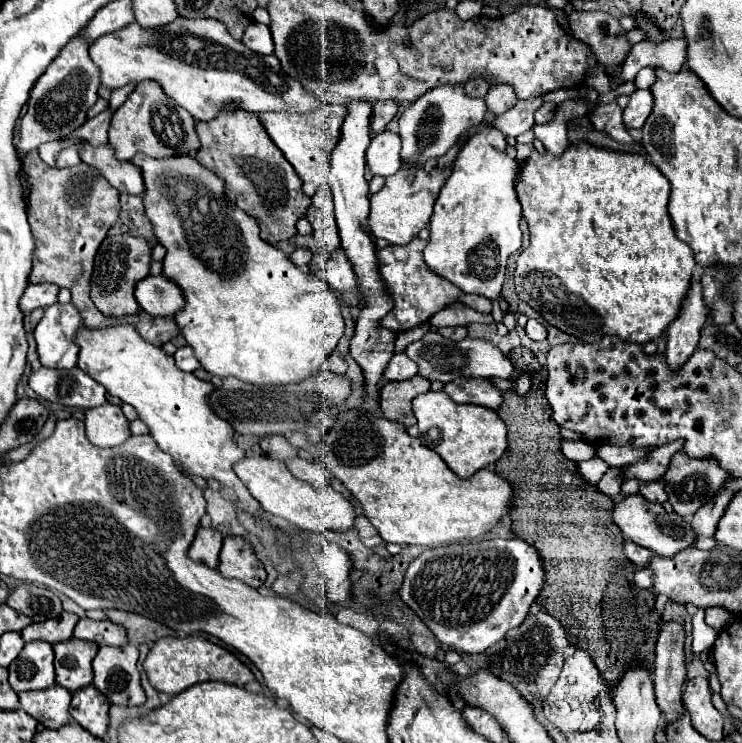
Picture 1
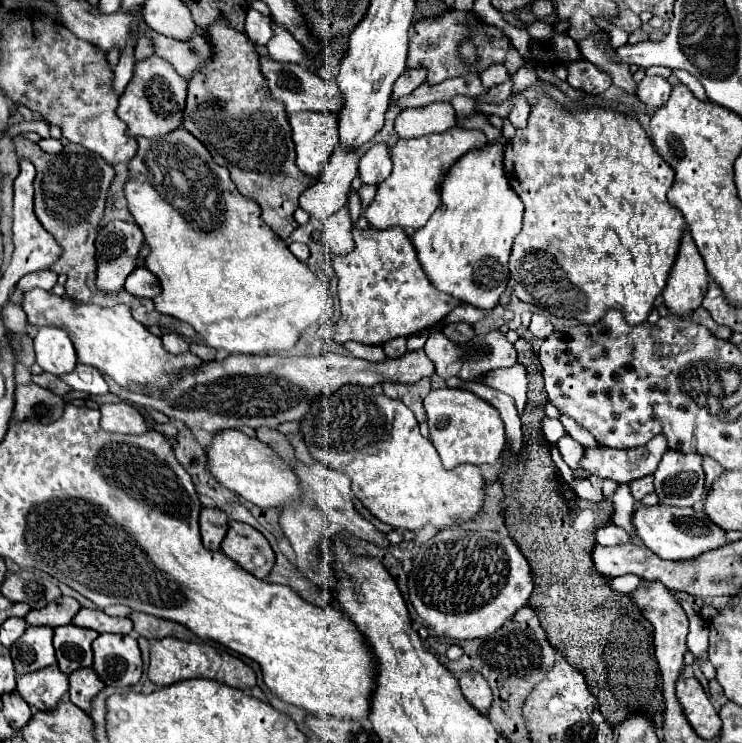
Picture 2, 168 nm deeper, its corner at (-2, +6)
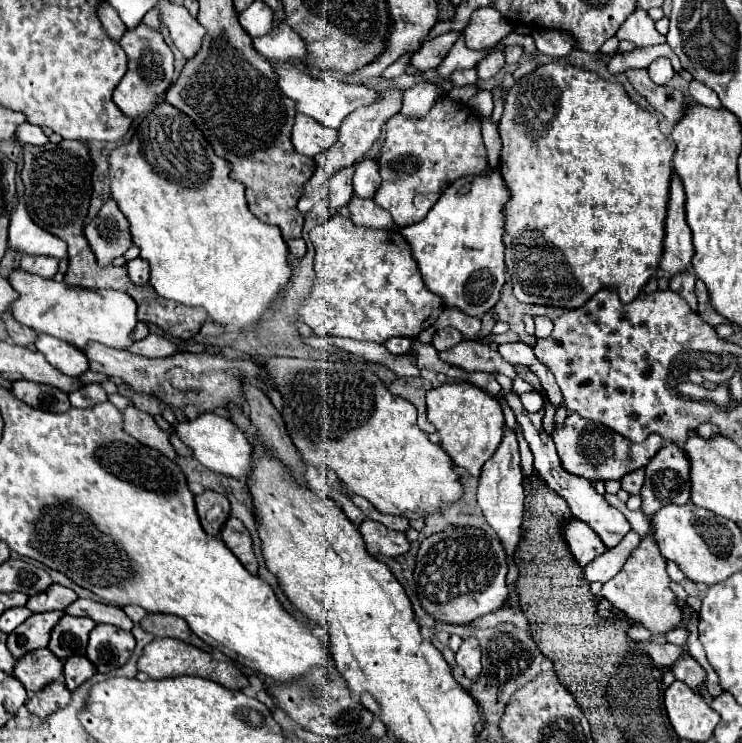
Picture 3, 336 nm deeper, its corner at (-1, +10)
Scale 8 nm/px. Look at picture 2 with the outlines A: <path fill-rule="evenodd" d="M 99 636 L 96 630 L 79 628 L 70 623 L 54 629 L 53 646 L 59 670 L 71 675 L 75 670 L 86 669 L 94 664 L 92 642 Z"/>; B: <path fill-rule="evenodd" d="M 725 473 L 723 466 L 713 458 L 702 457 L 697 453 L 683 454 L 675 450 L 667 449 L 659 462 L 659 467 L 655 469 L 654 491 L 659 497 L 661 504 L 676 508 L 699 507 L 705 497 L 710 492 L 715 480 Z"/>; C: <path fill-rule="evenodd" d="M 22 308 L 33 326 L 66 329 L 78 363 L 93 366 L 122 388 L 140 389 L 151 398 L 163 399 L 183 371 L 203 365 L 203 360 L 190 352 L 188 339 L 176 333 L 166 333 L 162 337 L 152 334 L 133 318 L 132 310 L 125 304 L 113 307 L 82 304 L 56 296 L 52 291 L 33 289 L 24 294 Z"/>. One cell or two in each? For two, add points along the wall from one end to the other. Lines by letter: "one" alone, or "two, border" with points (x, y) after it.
A: one
B: two, border (704, 457), (702, 468), (705, 474), (703, 489), (705, 493)
C: two, border (161, 337), (161, 343), (169, 353), (181, 355), (186, 351), (189, 352)

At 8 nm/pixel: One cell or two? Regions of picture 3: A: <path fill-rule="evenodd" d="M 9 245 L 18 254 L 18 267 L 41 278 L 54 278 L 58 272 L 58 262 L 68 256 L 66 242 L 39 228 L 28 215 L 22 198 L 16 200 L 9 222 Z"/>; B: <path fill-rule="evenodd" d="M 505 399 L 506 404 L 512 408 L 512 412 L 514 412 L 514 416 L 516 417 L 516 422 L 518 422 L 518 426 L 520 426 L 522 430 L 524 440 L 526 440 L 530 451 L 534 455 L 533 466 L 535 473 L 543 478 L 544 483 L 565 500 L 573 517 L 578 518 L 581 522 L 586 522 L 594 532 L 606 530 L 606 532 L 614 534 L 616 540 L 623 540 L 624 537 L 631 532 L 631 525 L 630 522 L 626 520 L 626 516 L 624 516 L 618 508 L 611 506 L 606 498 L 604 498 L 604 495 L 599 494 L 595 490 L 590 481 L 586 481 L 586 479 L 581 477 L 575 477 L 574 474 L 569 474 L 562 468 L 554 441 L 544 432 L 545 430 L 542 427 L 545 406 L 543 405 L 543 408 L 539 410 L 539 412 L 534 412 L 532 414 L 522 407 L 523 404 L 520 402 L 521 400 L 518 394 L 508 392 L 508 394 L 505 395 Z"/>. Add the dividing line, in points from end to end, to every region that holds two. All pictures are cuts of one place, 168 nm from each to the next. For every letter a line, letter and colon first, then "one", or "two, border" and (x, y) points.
A: two, border (18, 254), (24, 252), (31, 255), (52, 255), (59, 260)
B: one

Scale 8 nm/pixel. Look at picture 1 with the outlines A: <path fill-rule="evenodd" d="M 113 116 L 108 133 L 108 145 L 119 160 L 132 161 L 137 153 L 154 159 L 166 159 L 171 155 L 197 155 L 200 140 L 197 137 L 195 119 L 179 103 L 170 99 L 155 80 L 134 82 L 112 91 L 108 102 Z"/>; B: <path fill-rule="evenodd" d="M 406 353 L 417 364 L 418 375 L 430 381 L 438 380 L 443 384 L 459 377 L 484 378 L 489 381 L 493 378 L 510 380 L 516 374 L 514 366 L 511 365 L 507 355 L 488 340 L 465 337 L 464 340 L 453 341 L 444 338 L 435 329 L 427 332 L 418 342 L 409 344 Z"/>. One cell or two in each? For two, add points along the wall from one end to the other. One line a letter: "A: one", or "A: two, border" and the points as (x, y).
A: two, border (136, 84), (126, 98), (114, 112)
B: one

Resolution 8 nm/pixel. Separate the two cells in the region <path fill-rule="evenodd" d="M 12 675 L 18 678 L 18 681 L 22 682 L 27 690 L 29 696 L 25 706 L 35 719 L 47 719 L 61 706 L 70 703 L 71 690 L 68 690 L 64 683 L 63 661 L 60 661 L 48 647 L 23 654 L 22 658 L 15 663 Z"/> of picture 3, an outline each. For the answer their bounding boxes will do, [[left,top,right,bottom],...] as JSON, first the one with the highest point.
[[12,647,65,695],[25,681,71,719]]

